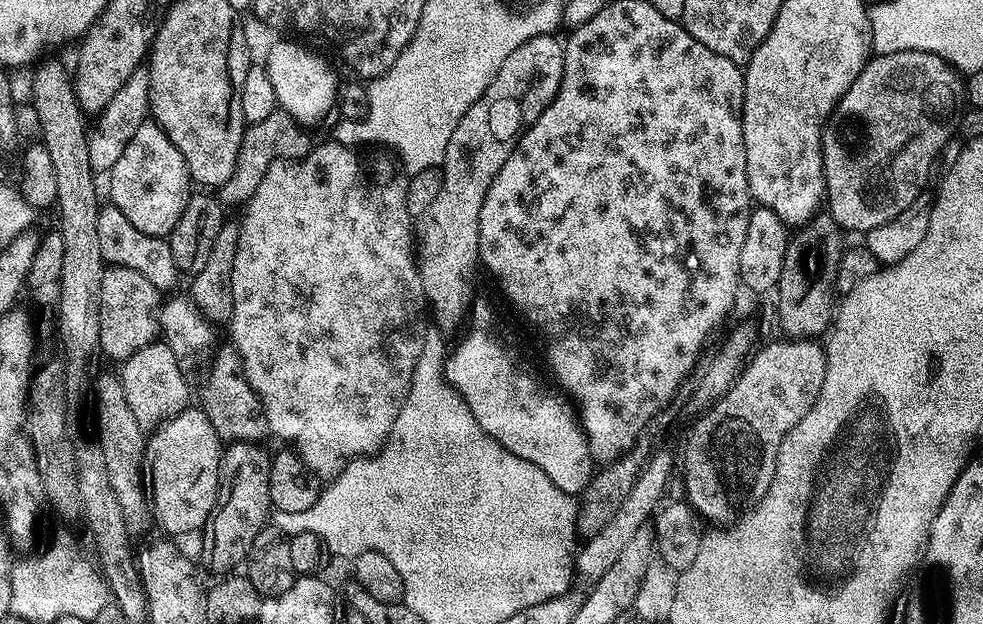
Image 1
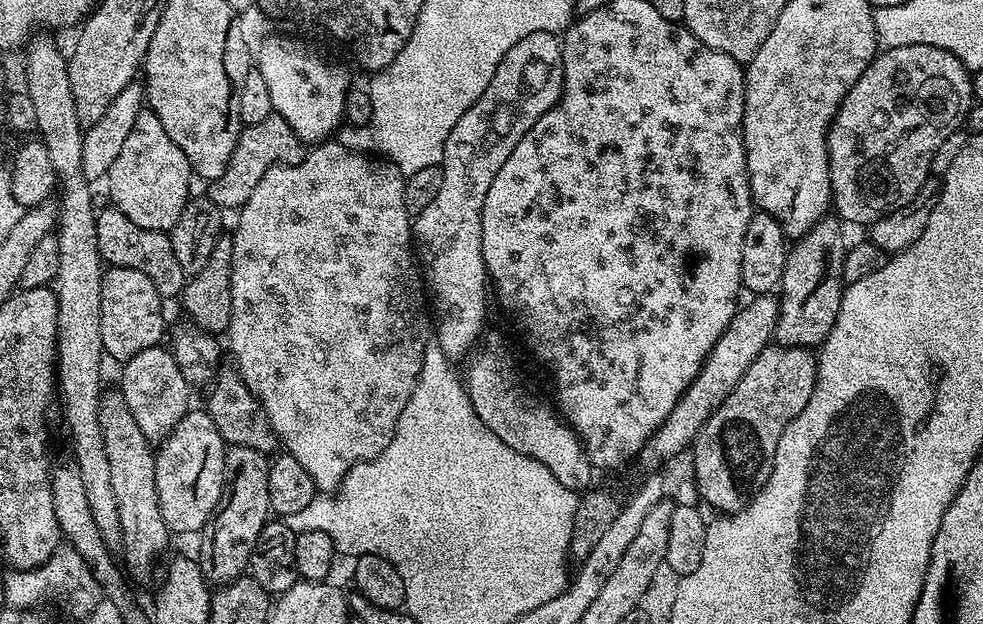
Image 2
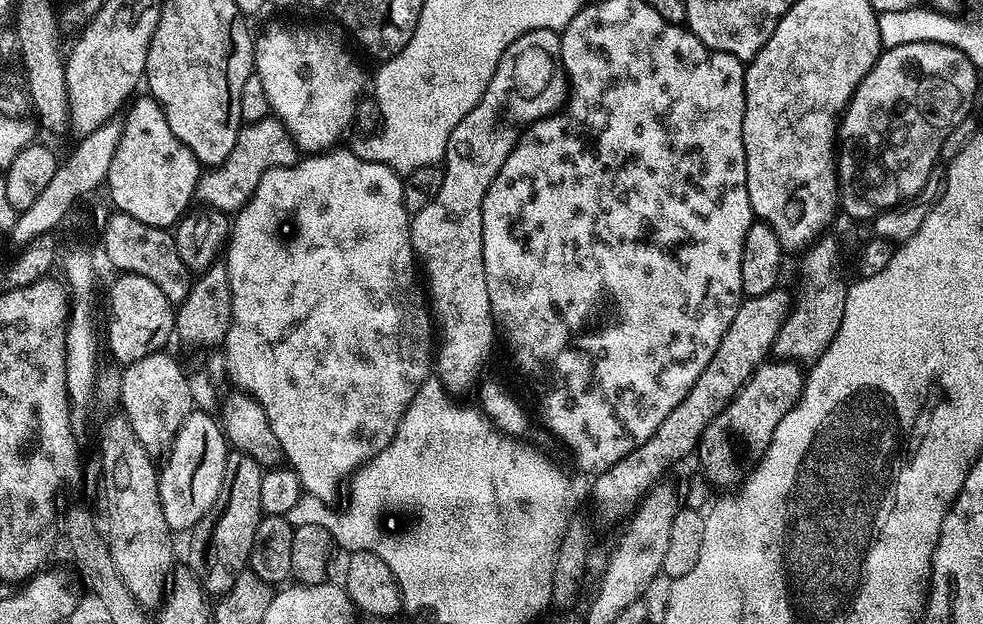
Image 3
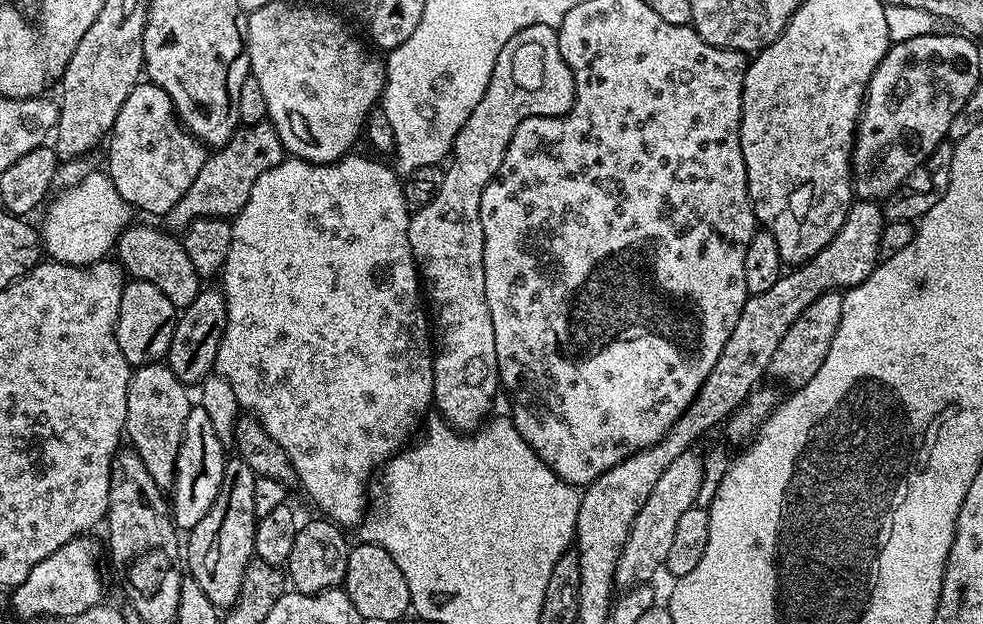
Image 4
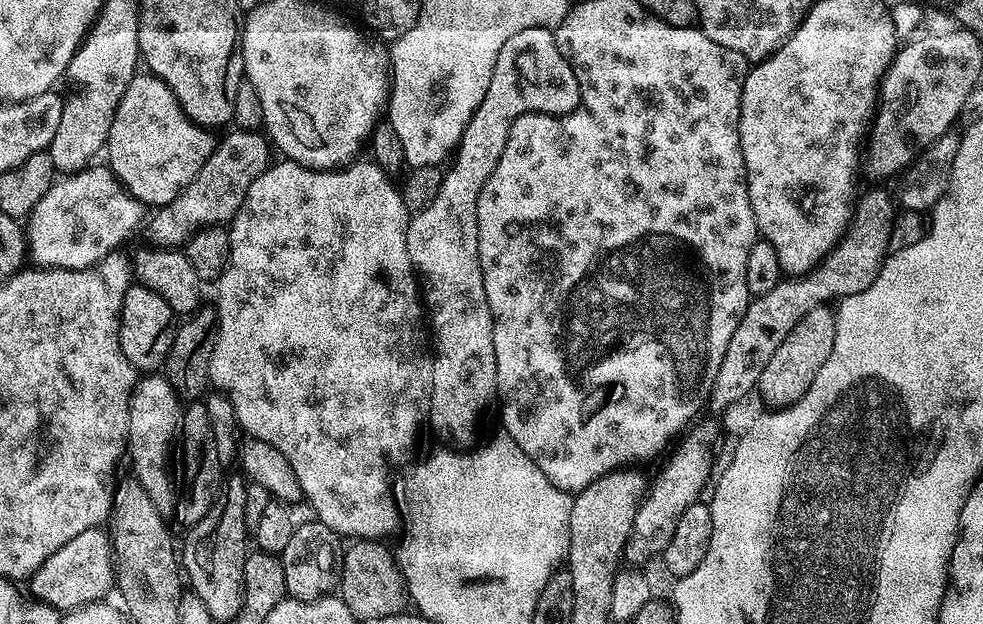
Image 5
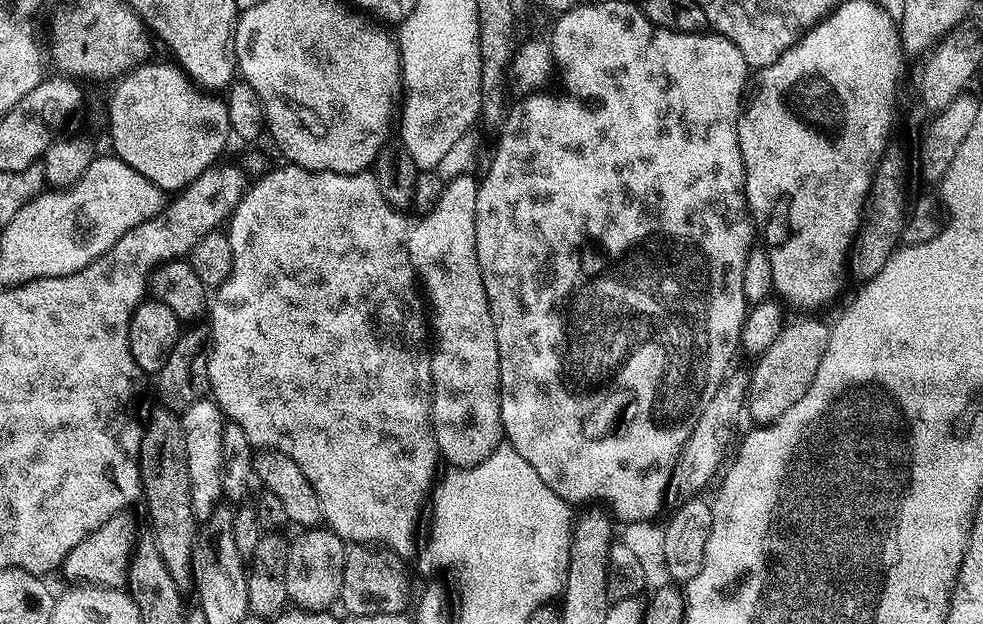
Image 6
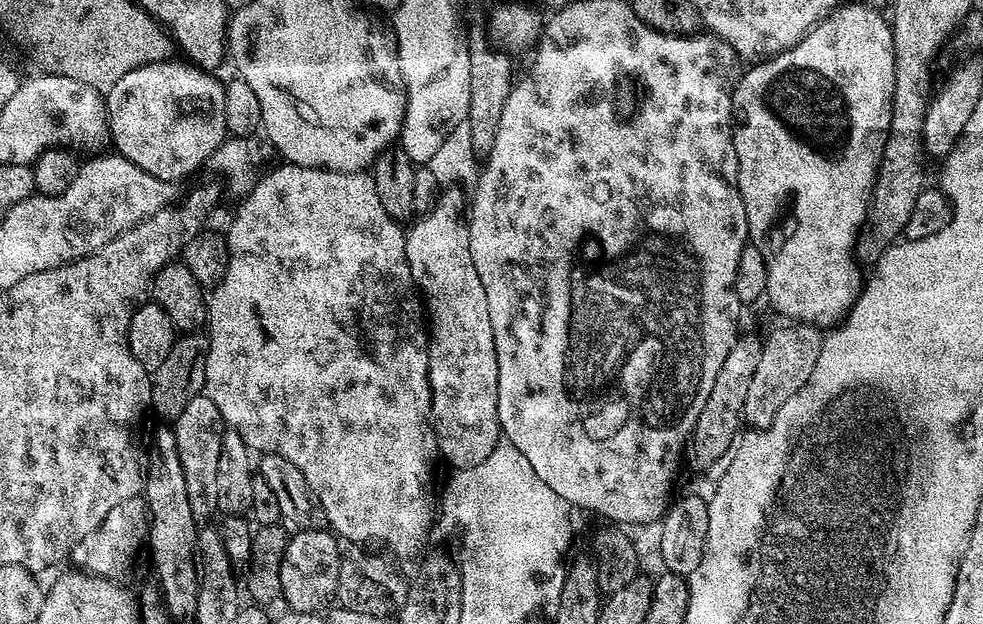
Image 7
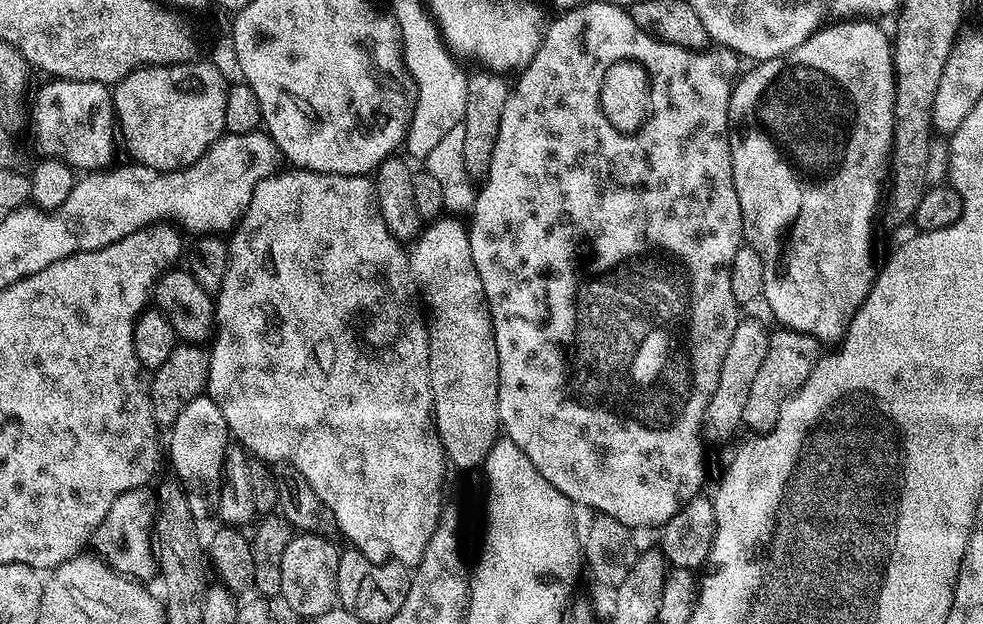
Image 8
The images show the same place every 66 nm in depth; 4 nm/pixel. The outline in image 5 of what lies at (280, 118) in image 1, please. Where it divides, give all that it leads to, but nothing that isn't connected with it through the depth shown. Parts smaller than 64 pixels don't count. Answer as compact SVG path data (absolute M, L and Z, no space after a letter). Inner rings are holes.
M232 130L225 140L221 139L217 143L210 158L206 158L194 182L190 182L190 186L186 186L182 194L178 194L178 198L174 198L169 204L159 205L153 211L156 212L153 216L151 213L146 224L148 236L152 239L149 241L161 248L179 249L188 243L188 239L198 229L227 225L242 206L246 190L250 190L250 182L254 182L258 174L267 170L270 163L268 148L270 152L267 135L259 131Z

